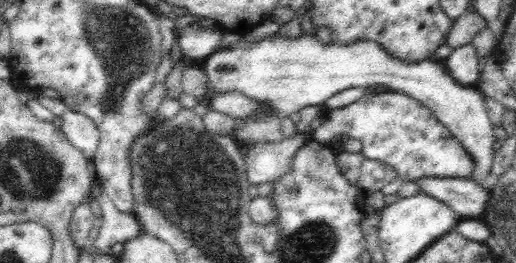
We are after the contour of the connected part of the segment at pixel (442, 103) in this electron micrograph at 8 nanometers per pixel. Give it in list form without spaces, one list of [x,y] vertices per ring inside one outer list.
[[[276,33],[270,36],[264,36],[264,38],[260,38],[260,40],[256,41],[247,40],[247,38],[243,36],[240,40],[233,42],[232,44],[224,45],[222,48],[214,51],[210,56],[206,57],[206,63],[204,64],[203,71],[206,73],[211,92],[218,92],[220,94],[241,92],[244,96],[257,100],[267,106],[267,108],[275,114],[275,117],[280,119],[286,118],[294,113],[299,113],[300,110],[302,110],[302,108],[306,108],[306,106],[319,106],[324,104],[328,98],[332,98],[334,94],[338,94],[338,92],[342,92],[342,90],[348,90],[348,88],[368,88],[368,86],[380,84],[380,86],[386,86],[386,88],[392,91],[402,91],[410,98],[420,101],[426,108],[428,108],[428,110],[431,110],[434,113],[434,116],[452,133],[452,136],[456,137],[456,139],[464,145],[466,151],[472,155],[472,161],[474,162],[475,168],[471,178],[474,179],[474,181],[478,181],[478,183],[484,182],[484,179],[488,174],[490,174],[490,168],[492,168],[493,164],[493,156],[495,155],[495,152],[493,151],[493,142],[497,138],[494,133],[494,126],[487,115],[488,111],[484,104],[485,95],[475,86],[460,86],[460,84],[450,76],[450,73],[446,68],[442,66],[442,64],[434,62],[434,60],[422,59],[416,62],[404,61],[392,55],[392,53],[388,52],[388,49],[385,49],[384,46],[380,45],[380,43],[372,40],[356,40],[351,43],[340,43],[338,41],[331,40],[329,43],[324,43],[321,42],[315,34],[302,33],[298,38],[290,38],[290,36],[280,36],[280,34]]]

